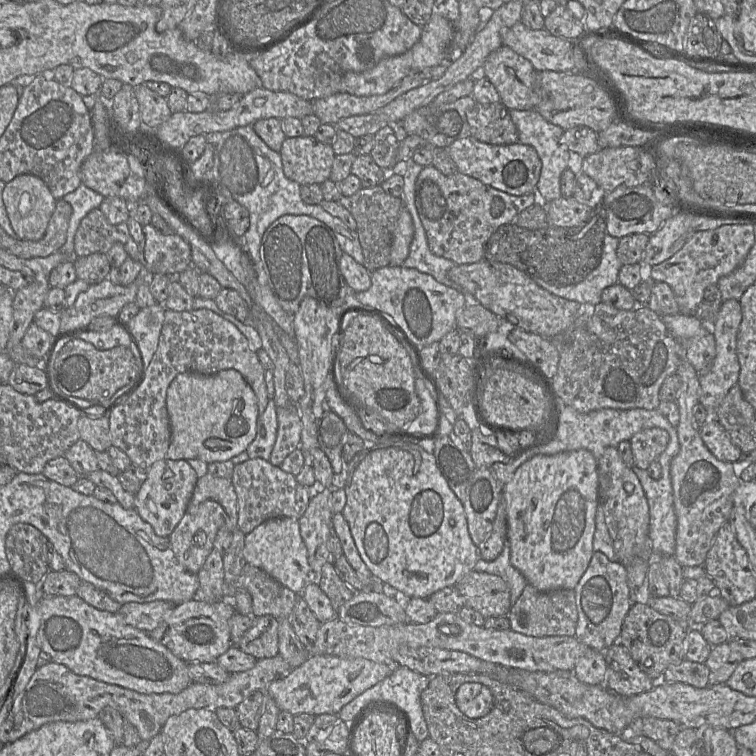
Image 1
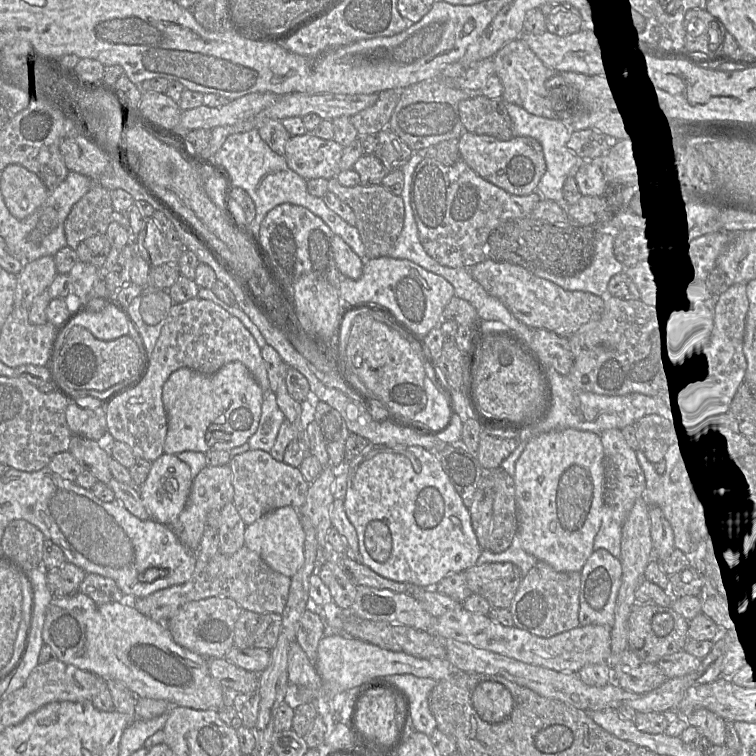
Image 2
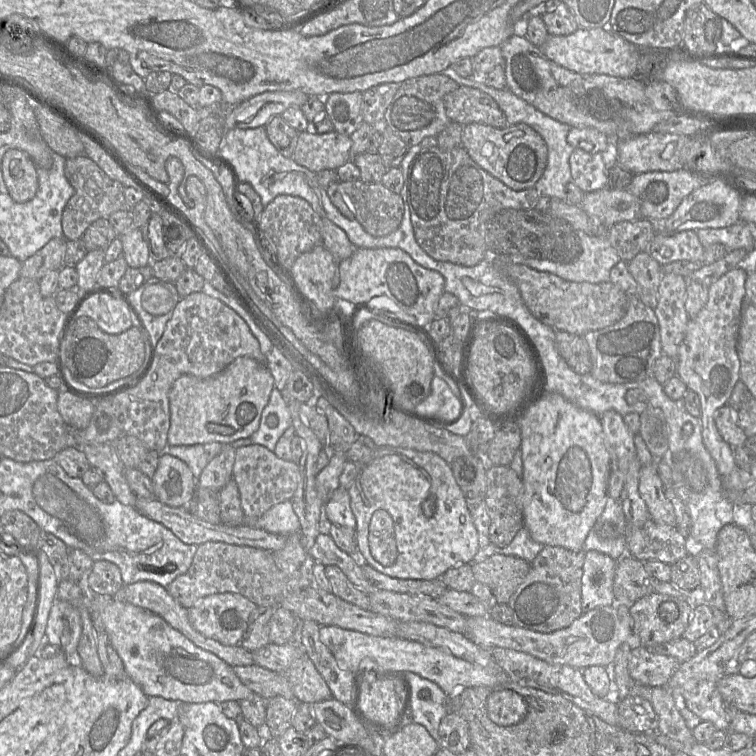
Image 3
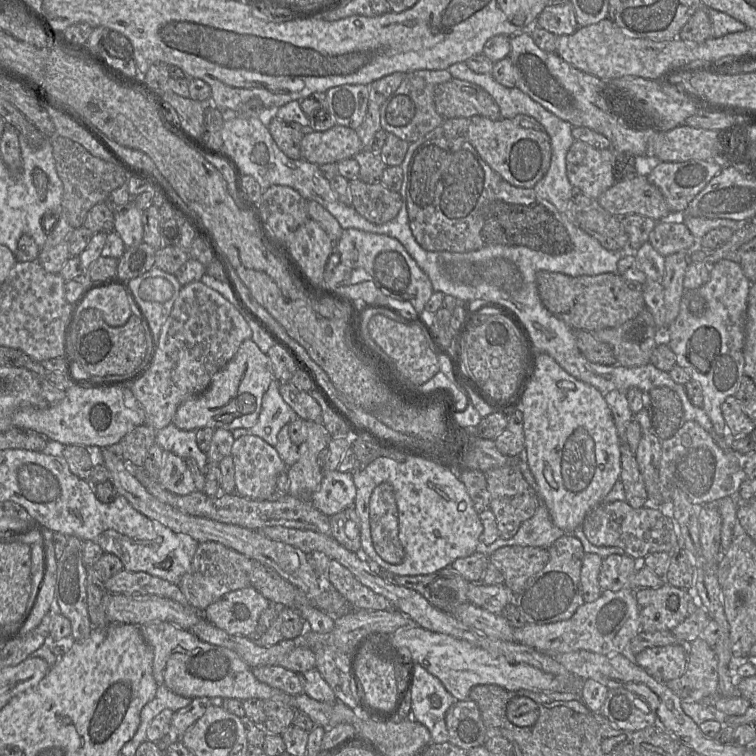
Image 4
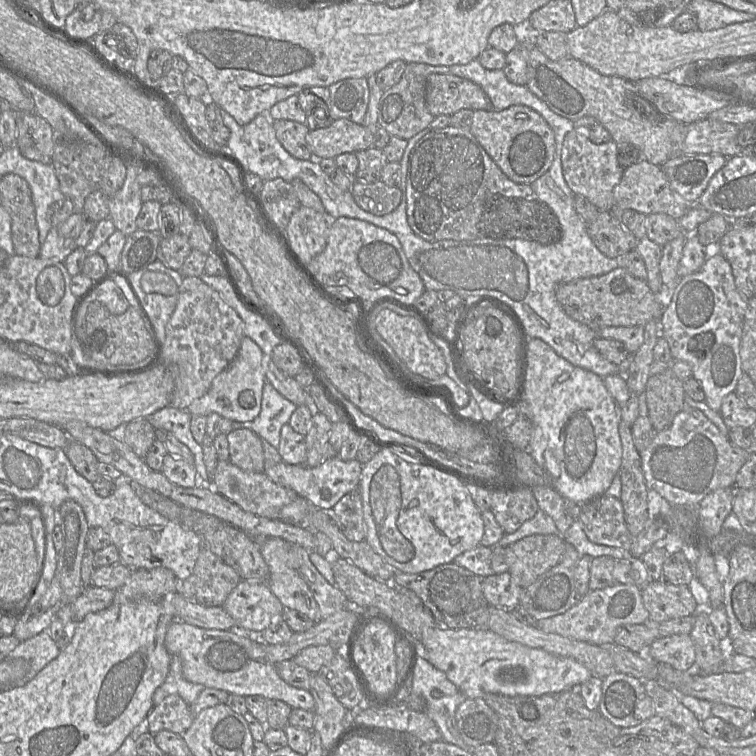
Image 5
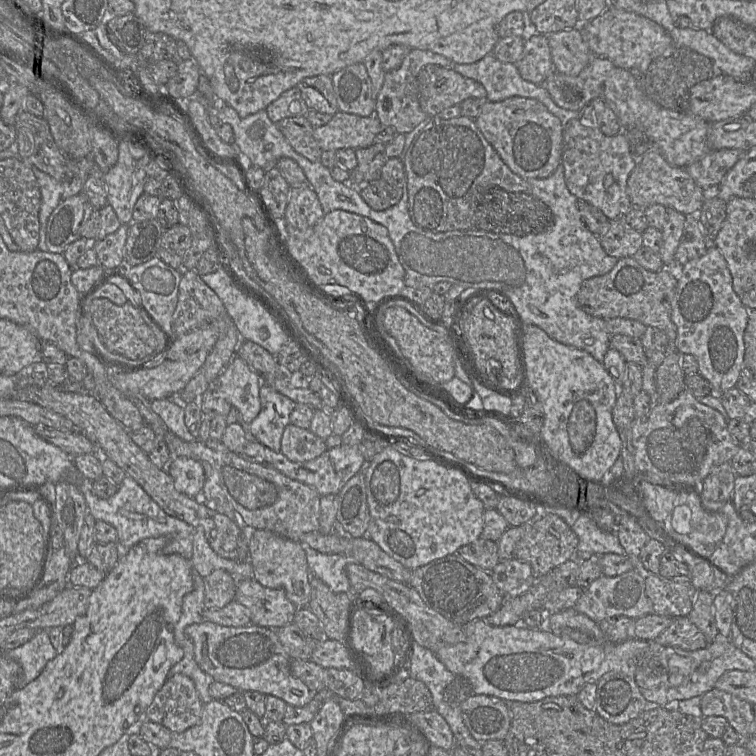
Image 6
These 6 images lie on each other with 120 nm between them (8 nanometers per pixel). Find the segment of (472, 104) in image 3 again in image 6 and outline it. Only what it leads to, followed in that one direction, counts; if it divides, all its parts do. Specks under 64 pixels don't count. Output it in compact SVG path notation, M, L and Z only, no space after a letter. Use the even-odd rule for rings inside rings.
M427 65L420 70L417 83L420 107L428 117L438 116L443 110L460 105L469 98L485 100L487 95L485 88L480 83L465 78L453 70L434 65Z

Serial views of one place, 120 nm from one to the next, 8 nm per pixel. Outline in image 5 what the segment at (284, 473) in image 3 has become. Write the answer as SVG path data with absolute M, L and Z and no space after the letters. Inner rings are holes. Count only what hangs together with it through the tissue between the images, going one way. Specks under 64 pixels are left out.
M245 428L227 435L230 462L245 472L264 473L264 452L260 437Z

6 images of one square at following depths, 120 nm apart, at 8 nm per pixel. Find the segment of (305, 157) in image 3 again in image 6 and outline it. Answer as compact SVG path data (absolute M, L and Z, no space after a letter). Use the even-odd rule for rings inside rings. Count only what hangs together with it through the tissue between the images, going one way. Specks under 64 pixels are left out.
M338 111L331 120L313 128L313 137L323 151L366 148L375 142L382 124L378 117L362 117Z

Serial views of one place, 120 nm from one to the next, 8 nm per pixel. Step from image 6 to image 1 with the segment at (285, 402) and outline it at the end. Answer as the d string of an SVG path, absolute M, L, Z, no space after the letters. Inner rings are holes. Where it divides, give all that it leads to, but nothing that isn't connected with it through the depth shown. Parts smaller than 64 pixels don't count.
M271 399L264 413L258 415L257 433L247 448L249 458L262 458L269 461L278 429L276 408L275 401Z

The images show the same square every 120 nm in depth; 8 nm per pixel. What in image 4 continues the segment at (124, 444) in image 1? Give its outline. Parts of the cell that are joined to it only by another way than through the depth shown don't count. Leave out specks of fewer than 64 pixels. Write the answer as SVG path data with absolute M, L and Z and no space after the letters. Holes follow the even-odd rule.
M201 281L182 286L170 316L162 326L148 371L129 386L138 405L144 410L144 424L158 431L172 423L180 404L203 393L209 387L212 377L232 359L241 343L251 337L252 330L243 315L220 293Z

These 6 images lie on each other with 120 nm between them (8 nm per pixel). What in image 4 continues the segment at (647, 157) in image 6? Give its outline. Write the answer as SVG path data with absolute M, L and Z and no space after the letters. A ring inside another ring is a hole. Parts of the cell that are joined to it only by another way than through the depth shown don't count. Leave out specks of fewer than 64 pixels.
M644 174L616 182L594 203L617 217L638 214L660 221L670 214L661 191Z

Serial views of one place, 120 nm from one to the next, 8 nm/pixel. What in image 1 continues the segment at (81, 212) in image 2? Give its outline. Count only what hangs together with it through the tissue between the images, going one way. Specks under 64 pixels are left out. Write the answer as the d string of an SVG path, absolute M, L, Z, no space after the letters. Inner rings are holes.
M96 208L81 220L74 237L74 255L107 254L115 243L122 244L128 256L139 261L138 243L130 235L127 222L112 225L100 208Z

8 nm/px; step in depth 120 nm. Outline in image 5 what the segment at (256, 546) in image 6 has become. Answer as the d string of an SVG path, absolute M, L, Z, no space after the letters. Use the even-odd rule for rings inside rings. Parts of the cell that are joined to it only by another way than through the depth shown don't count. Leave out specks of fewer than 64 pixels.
M270 537L260 544L260 552L269 567L268 586L285 609L294 609L315 622L321 620L319 607L307 583L289 566L289 544Z

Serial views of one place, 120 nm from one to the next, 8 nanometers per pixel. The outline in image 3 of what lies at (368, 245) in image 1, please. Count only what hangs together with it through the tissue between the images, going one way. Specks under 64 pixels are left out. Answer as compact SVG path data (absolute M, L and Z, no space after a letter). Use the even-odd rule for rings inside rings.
M339 181L340 192L348 199L355 219L374 237L387 236L401 224L404 204L396 194L381 183Z

